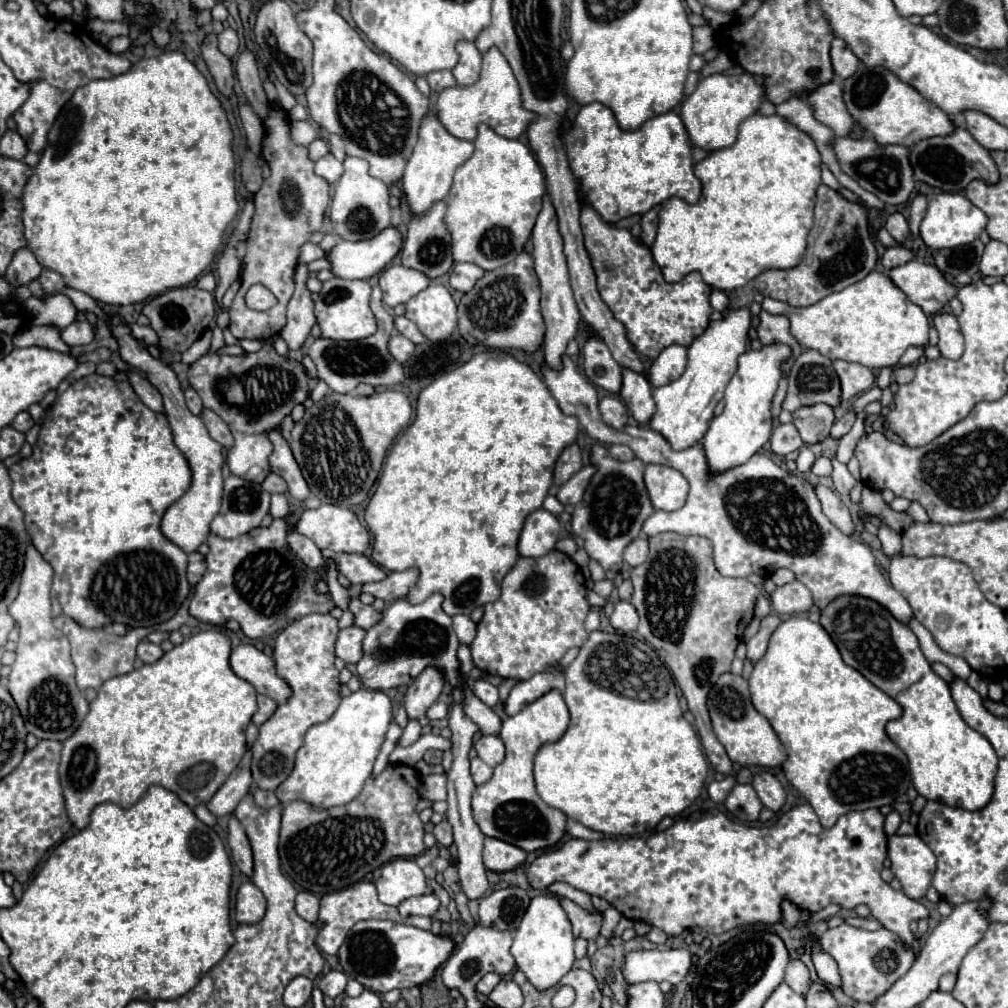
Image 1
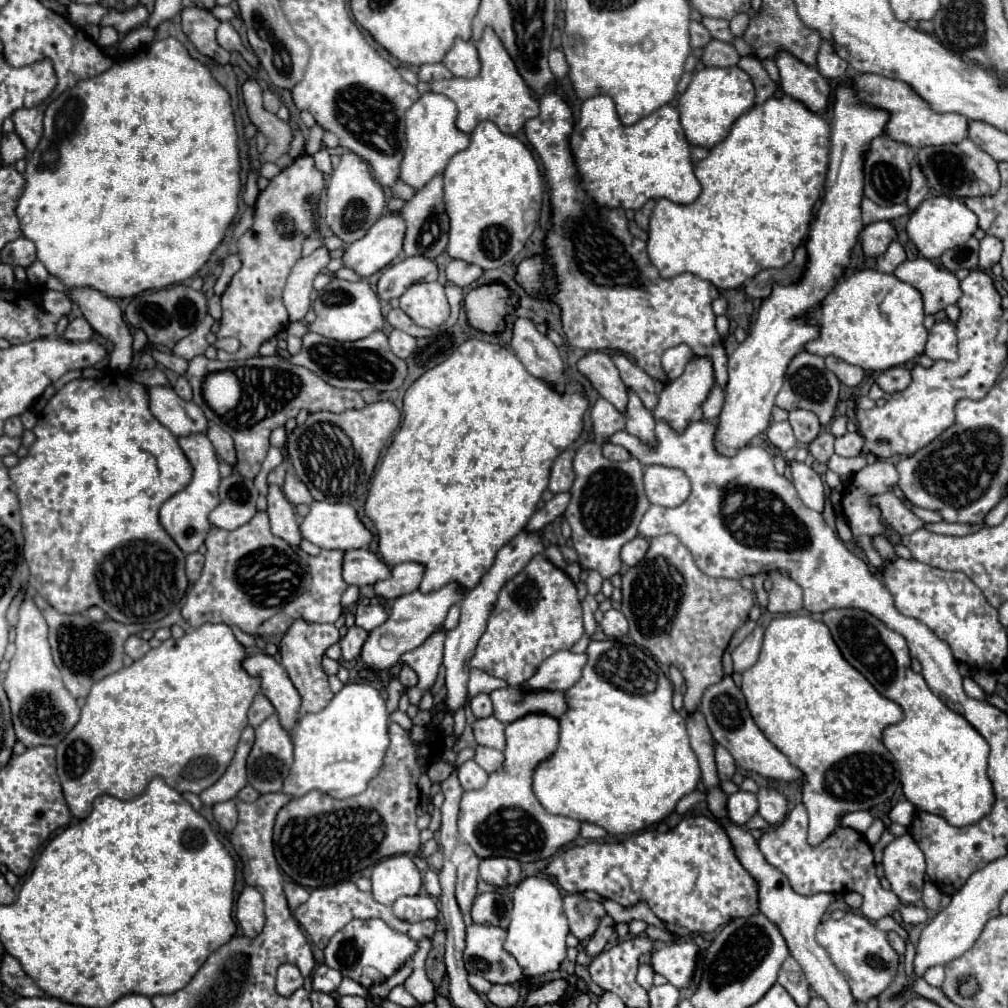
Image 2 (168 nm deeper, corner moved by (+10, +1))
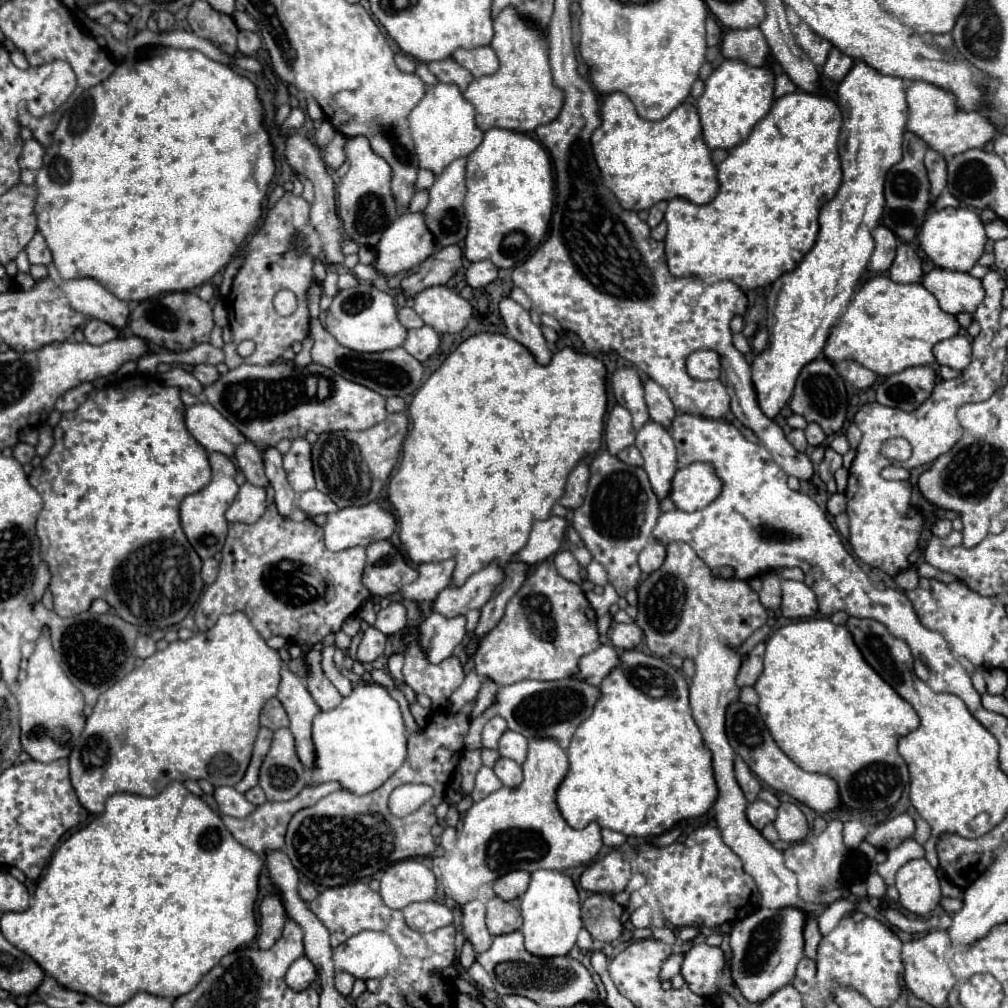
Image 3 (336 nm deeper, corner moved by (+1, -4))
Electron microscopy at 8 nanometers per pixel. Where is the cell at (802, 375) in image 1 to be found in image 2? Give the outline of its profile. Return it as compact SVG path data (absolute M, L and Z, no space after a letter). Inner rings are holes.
M801 351L801 353L797 353L791 359L791 363L787 367L785 383L783 383L783 389L779 391L779 395L775 399L775 405L781 407L781 409L785 409L785 411L791 411L791 409L797 409L797 407L811 409L819 417L821 425L825 427L833 419L833 411L835 411L835 405L837 405L839 387L841 387L841 383L825 367L825 359L823 357L807 353L807 351Z

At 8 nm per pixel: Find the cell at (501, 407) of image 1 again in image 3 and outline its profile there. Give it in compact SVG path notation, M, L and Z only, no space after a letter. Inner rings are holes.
M480 332L464 340L444 362L442 366L422 384L416 392L409 408L409 431L402 444L402 460L396 474L390 478L388 484L388 498L394 504L400 520L400 540L406 546L406 552L414 564L422 562L442 562L442 560L456 560L454 570L454 586L462 586L472 574L482 570L492 560L498 560L500 566L508 564L528 542L528 534L536 520L550 518L550 510L556 500L564 494L566 478L570 470L588 454L594 454L602 446L602 428L604 416L607 414L608 398L606 398L606 366L602 360L590 354L578 354L572 348L560 348L554 352L550 364L542 366L534 360L528 348L520 342L492 332Z

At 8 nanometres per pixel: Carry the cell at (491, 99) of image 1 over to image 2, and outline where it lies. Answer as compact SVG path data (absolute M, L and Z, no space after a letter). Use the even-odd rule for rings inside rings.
M485 29L483 37L475 43L479 59L481 59L481 73L475 79L449 79L449 81L433 81L431 91L449 97L457 105L457 129L463 133L473 133L473 129L481 121L493 121L501 133L515 135L527 119L537 117L539 103L529 97L529 89L521 81L511 57L505 53L505 47L493 33L493 29Z

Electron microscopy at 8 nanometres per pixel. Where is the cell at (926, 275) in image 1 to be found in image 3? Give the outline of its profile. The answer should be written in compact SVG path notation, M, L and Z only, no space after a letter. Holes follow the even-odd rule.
M934 268L922 278L922 286L936 296L940 308L948 314L974 312L984 300L982 280L966 272Z

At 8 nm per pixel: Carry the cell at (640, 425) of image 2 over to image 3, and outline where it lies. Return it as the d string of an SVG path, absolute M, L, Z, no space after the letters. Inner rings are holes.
M648 422L636 434L636 446L644 456L644 470L648 472L654 494L664 500L670 494L672 478L676 474L676 446L670 432L656 422Z

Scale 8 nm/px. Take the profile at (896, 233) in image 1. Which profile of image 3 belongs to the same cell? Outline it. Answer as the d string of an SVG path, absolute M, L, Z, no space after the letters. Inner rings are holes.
M886 226L874 228L872 236L874 236L874 242L876 242L876 248L874 248L874 254L872 254L872 258L870 258L870 268L872 268L874 272L880 272L880 274L882 274L882 272L886 272L886 270L892 266L892 262L894 262L898 240L896 240L894 232L888 230Z

